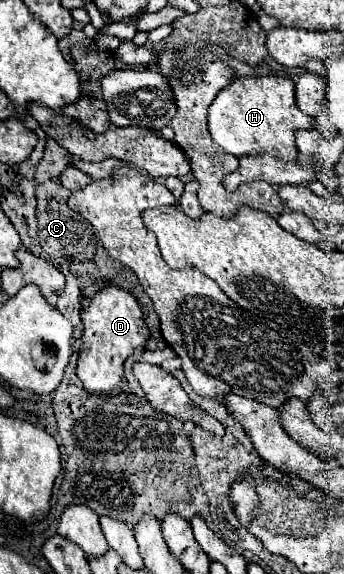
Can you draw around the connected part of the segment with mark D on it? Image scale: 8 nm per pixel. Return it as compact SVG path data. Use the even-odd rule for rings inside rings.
M117 286L101 288L87 308L81 312L85 334L83 334L83 350L77 362L77 376L81 378L87 392L93 394L111 394L117 396L125 388L123 362L135 348L145 346L149 338L149 330L143 320L143 312L137 304L137 298Z

